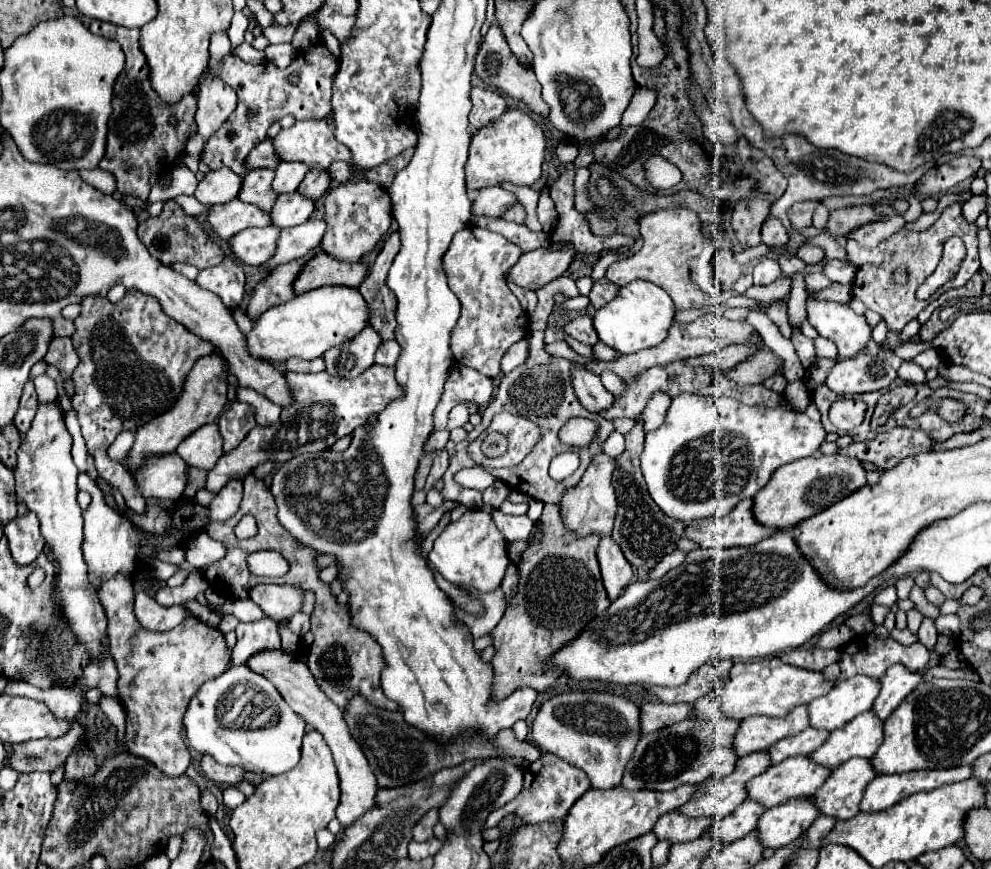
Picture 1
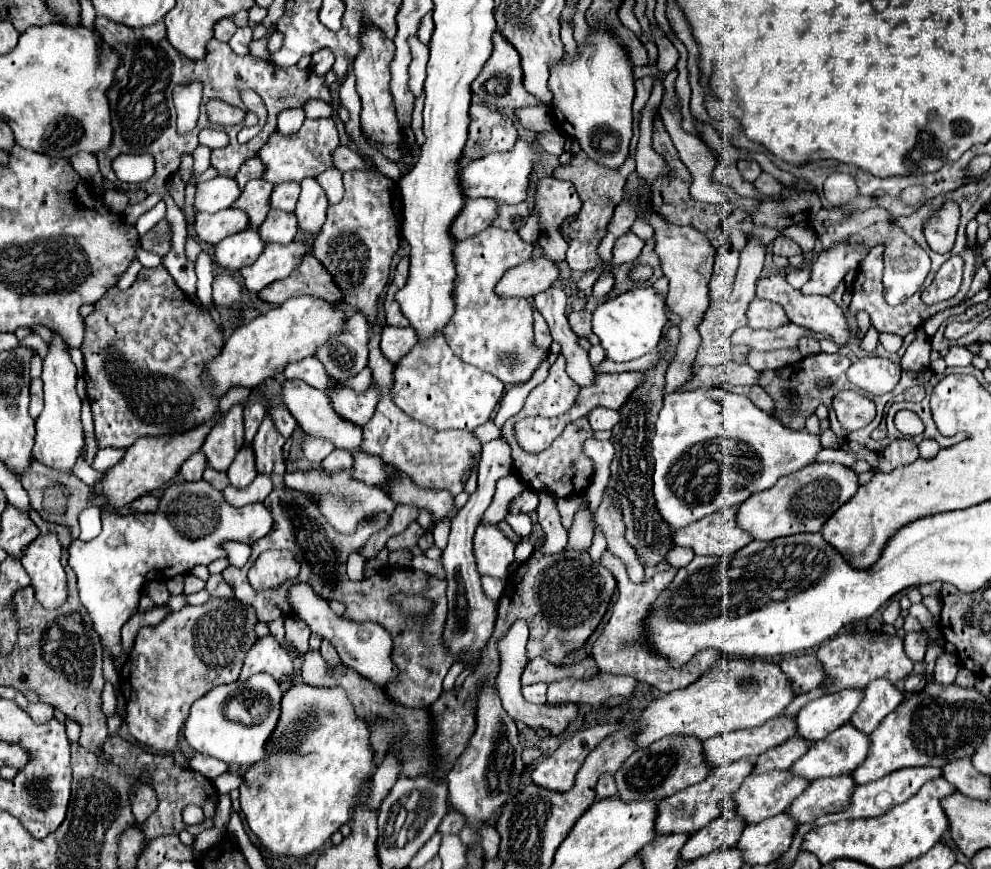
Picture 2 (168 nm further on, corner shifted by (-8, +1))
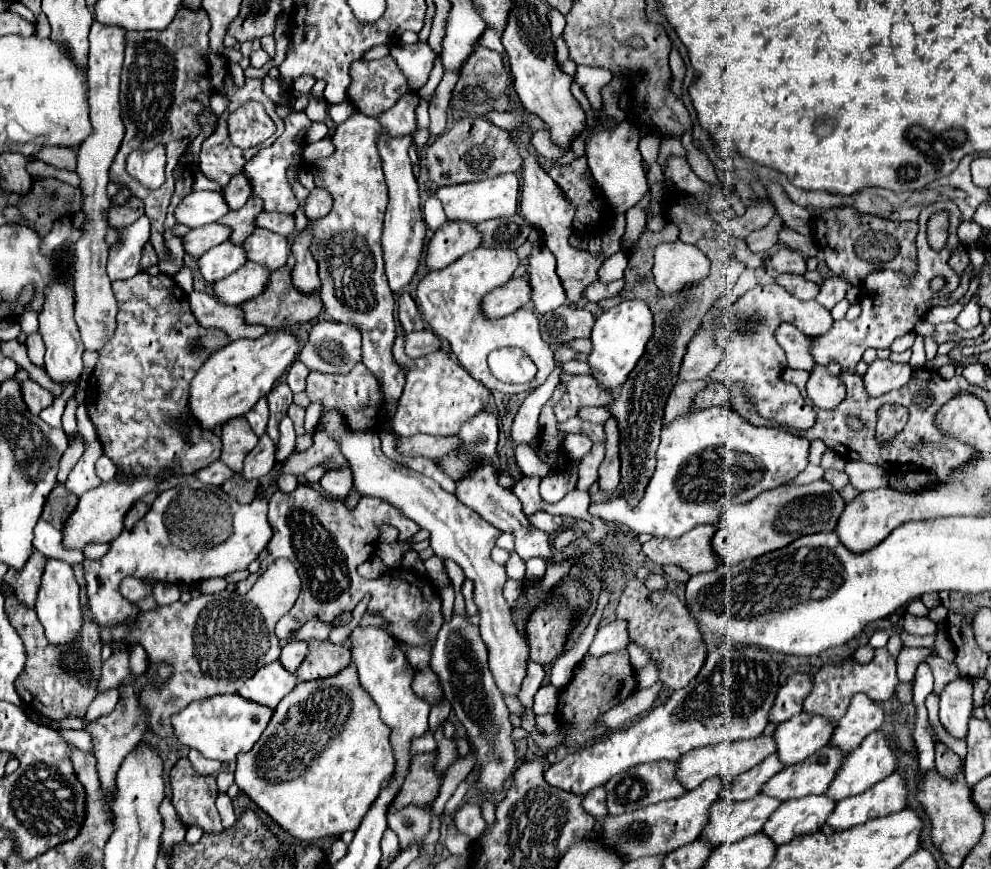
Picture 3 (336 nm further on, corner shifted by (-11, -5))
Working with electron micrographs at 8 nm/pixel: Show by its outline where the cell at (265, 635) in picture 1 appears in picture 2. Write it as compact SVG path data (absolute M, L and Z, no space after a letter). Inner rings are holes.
M272 635L258 639L256 645L248 651L240 673L240 681L246 681L256 673L268 673L276 681L294 675L294 661L290 653L282 649L282 645Z

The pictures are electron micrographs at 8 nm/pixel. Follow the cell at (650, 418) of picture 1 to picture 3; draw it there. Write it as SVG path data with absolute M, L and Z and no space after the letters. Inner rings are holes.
M661 243L655 247L653 275L655 285L663 293L673 295L709 277L709 259L699 251L699 247L689 243Z

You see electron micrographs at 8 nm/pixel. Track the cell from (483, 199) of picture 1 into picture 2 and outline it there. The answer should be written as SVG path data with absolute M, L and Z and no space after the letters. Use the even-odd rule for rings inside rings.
M468 199L464 209L456 215L454 223L450 225L450 235L454 235L454 241L462 241L484 231L492 223L496 207L498 203L490 199Z

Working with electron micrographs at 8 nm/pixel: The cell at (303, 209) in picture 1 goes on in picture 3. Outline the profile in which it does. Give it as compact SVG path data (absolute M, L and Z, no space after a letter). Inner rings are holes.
M257 227L247 237L243 247L247 251L247 259L249 261L261 263L261 265L269 265L271 271L275 271L281 265L285 265L289 253L291 253L289 239L285 235L271 233L269 229L261 229L261 227Z

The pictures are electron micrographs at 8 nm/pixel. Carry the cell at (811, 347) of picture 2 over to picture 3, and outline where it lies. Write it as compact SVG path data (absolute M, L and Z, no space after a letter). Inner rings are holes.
M815 365L807 381L807 395L817 407L833 409L845 399L845 385L839 377L831 375L827 367Z

